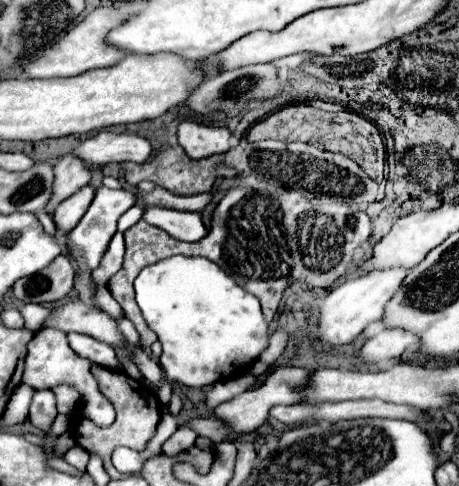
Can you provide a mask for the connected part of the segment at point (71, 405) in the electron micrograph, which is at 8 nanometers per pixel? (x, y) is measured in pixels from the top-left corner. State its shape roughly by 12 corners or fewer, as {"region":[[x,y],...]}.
{"region":[[73,388],[53,389],[58,414],[72,414],[79,400]]}

